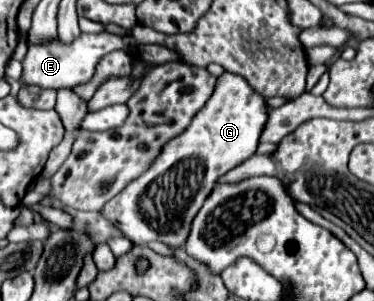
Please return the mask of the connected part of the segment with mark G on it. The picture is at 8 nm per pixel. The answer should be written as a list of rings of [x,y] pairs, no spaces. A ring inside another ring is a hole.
[[[223,73],[207,105],[193,117],[191,125],[169,141],[151,169],[131,181],[103,209],[103,215],[119,227],[133,243],[161,241],[179,247],[187,241],[191,221],[213,191],[217,177],[237,167],[257,151],[259,135],[267,121],[267,103],[243,77]]]

